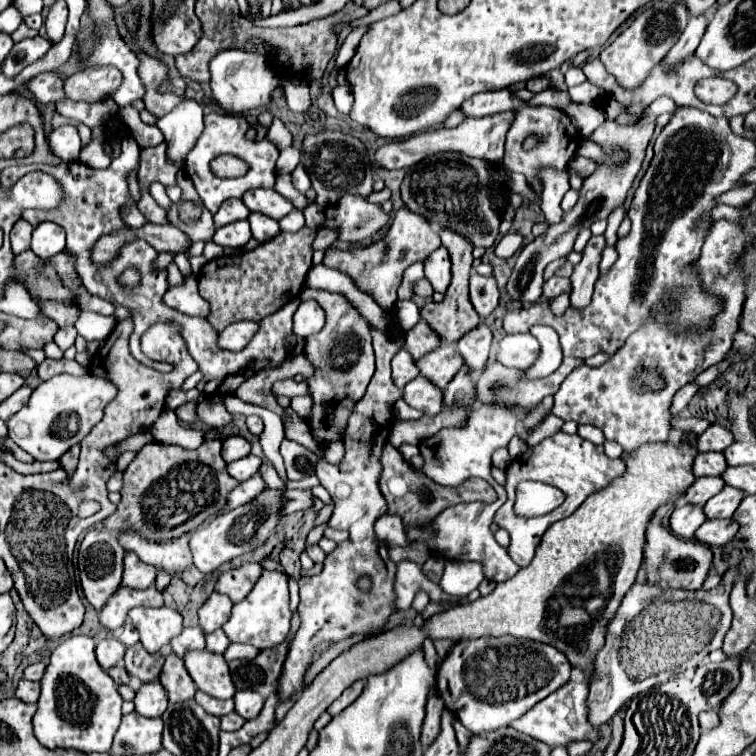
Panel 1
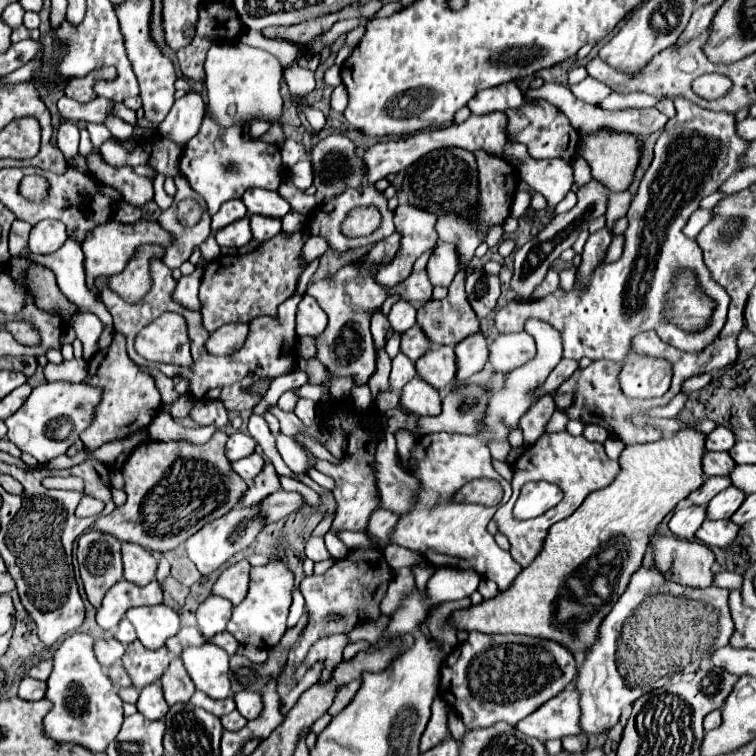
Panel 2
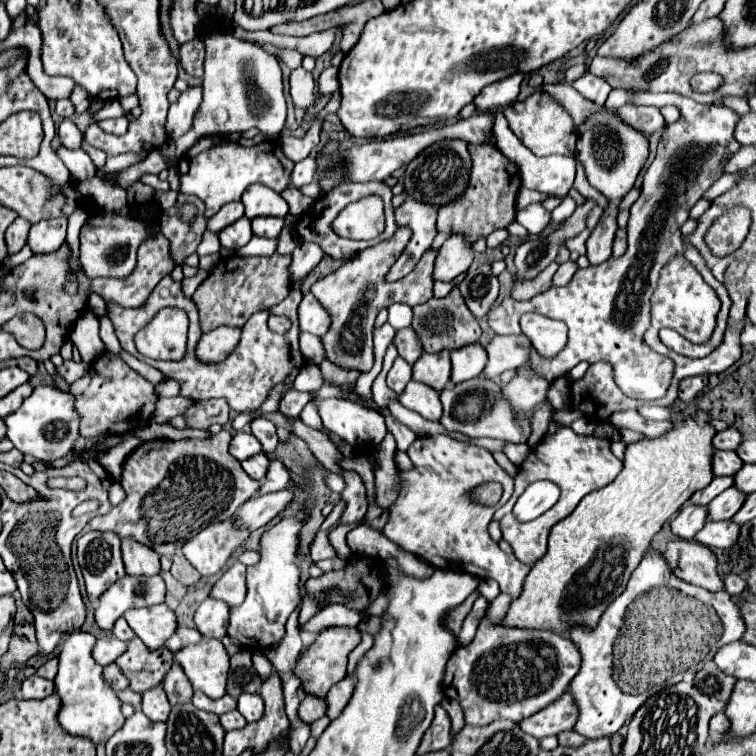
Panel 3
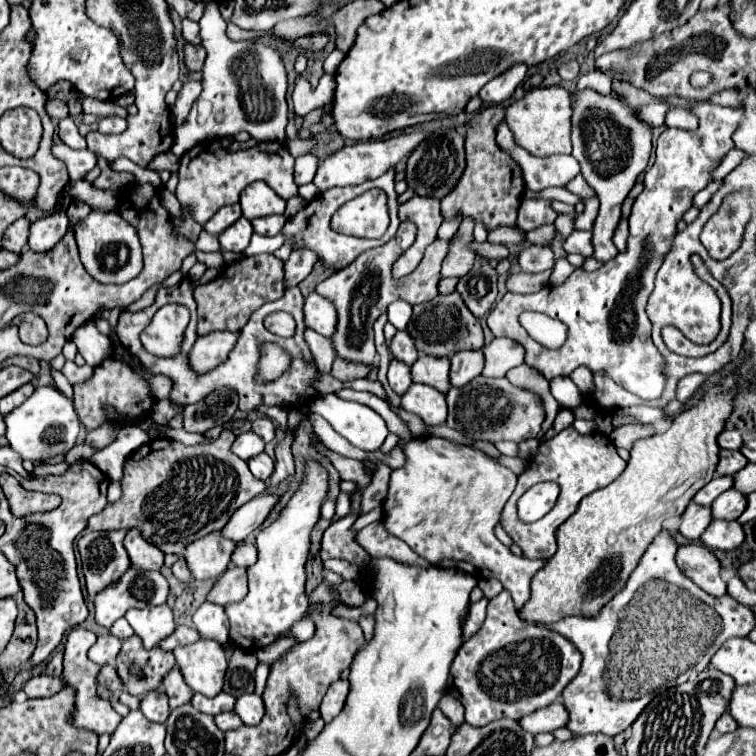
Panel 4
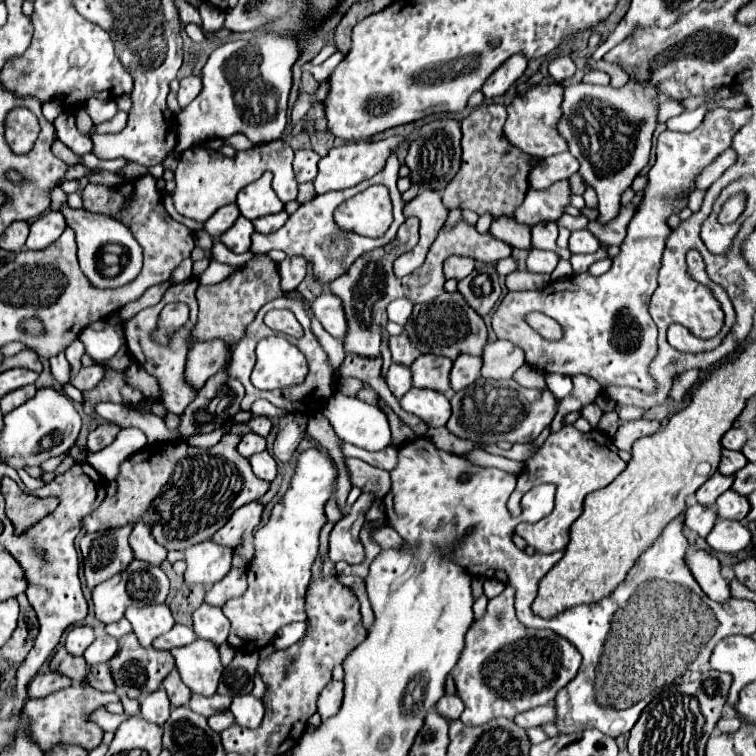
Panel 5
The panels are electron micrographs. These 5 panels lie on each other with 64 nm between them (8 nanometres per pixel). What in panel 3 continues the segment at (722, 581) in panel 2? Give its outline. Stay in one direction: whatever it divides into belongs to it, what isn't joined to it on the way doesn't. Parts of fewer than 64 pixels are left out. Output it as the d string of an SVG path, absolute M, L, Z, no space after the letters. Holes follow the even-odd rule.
M730 574L730 576L726 576L724 586L726 586L726 590L728 590L728 593L731 596L738 595L740 598L742 598L741 593L746 587L746 581L738 574Z

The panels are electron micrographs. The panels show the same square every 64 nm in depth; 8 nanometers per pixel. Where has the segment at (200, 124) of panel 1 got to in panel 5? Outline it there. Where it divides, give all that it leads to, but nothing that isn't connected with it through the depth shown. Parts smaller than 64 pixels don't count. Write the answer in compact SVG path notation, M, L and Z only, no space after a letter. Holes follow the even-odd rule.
M186 76L180 80L180 90L178 90L178 102L180 106L188 106L202 90L202 80L200 76Z

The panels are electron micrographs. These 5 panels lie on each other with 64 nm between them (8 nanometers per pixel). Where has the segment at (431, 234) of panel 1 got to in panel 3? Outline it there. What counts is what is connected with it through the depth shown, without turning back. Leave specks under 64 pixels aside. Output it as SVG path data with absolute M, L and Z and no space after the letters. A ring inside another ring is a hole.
M406 200L400 208L396 208L396 224L410 226L414 236L388 272L390 282L410 274L422 254L432 246L436 236L436 212L438 208L432 208L432 204L420 204L418 200Z

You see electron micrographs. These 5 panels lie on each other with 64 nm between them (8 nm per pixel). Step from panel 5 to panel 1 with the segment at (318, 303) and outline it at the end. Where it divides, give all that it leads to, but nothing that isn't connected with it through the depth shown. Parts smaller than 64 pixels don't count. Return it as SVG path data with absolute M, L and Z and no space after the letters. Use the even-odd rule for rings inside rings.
M302 300L294 314L294 334L308 338L324 328L324 310L316 300Z

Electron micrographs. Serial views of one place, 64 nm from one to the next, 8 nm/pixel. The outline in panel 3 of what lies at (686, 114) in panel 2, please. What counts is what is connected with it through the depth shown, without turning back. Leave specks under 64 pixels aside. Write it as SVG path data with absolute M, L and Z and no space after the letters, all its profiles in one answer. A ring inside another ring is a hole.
M676 94L676 106L682 112L682 120L666 126L658 144L656 160L644 174L640 198L630 208L628 250L620 258L610 258L604 264L576 270L570 284L562 288L550 288L532 300L514 300L512 296L506 296L500 306L488 312L488 324L496 334L522 334L518 320L524 312L542 312L548 318L566 322L568 344L558 356L540 358L540 354L530 348L530 368L534 368L548 382L570 372L582 360L590 364L608 362L612 364L616 384L630 398L658 400L666 394L674 364L644 344L644 332L650 326L650 296L656 288L660 268L676 252L686 252L686 258L702 274L706 284L716 290L722 308L718 314L718 326L706 344L692 344L670 328L662 330L662 342L682 356L704 358L716 346L720 346L720 340L724 338L728 310L732 304L730 296L726 288L712 276L700 252L692 246L684 246L680 226L688 220L688 212L700 200L700 196L724 174L724 160L736 152L736 148L740 148L740 144L734 140L734 128L740 116L726 106L698 104L680 94Z

